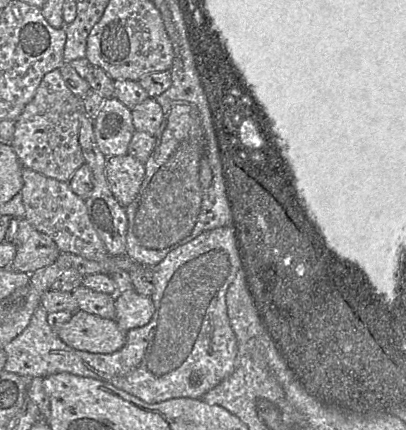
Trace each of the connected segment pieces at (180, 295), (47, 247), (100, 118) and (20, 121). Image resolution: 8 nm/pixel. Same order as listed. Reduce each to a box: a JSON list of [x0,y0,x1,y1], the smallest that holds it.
[[3,225,241,403],[7,219,61,274],[93,98,136,157],[9,68,85,182]]

